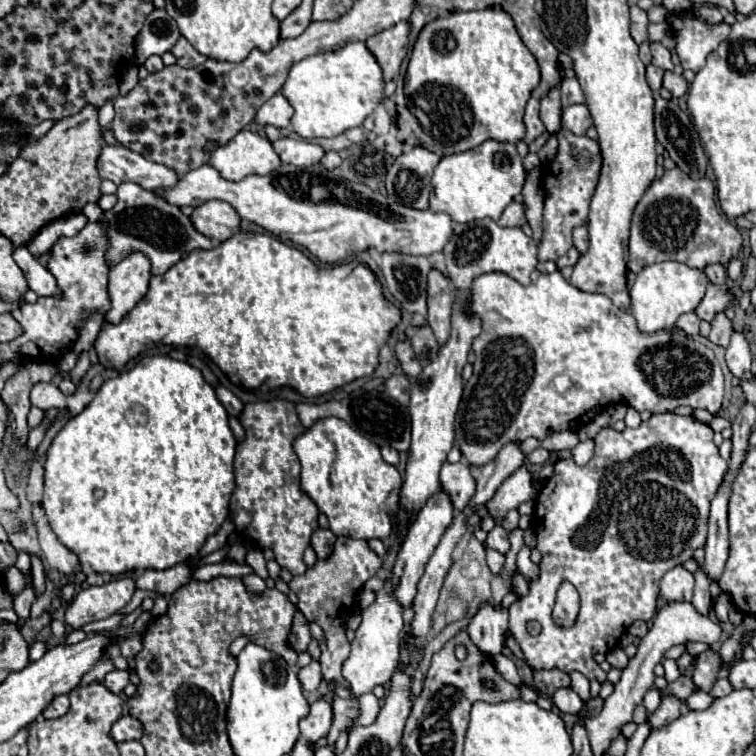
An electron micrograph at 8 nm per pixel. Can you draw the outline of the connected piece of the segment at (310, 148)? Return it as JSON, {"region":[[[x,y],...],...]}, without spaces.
{"region":[[[282,137],[276,139],[272,143],[274,151],[278,153],[278,157],[282,159],[282,163],[290,163],[296,167],[306,167],[306,165],[314,165],[320,163],[324,151],[318,143],[306,141],[306,139],[292,139],[292,137]]]}

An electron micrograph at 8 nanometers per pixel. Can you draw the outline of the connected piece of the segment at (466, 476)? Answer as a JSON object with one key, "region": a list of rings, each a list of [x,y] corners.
{"region":[[[444,461],[440,471],[440,489],[450,497],[456,513],[464,511],[476,493],[476,483],[468,465]]]}

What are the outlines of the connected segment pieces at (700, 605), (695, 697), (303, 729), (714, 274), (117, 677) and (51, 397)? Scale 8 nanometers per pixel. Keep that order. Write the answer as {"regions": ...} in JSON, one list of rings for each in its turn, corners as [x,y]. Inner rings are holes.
{"regions":[[[[700,563],[700,567],[698,567],[698,571],[696,571],[696,587],[694,587],[694,599],[692,599],[692,605],[700,611],[700,613],[704,613],[704,615],[708,615],[710,613],[710,579],[706,577],[706,573],[702,573],[702,563]]],[[[696,691],[696,693],[692,693],[692,695],[686,699],[686,705],[688,705],[688,709],[692,709],[692,711],[706,709],[706,707],[710,707],[712,703],[714,703],[714,697],[712,697],[710,693],[706,693],[706,691]]],[[[324,699],[310,703],[310,713],[300,721],[300,733],[308,743],[326,737],[332,725],[332,705]]],[[[708,265],[708,267],[704,269],[704,273],[706,273],[706,277],[708,277],[714,285],[718,285],[718,287],[726,289],[726,285],[728,285],[726,267],[722,267],[722,265]]],[[[114,669],[114,671],[110,671],[110,673],[104,677],[104,681],[102,681],[102,683],[104,683],[112,693],[122,693],[122,691],[124,691],[124,687],[128,685],[128,681],[130,681],[128,671]]],[[[36,383],[30,393],[30,403],[42,411],[64,409],[66,395],[56,387],[56,383]]]]}

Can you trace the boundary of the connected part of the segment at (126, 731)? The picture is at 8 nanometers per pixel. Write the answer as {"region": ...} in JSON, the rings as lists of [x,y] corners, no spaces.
{"region":[[[124,715],[112,725],[114,741],[128,741],[128,739],[140,739],[140,737],[142,737],[142,723],[132,715]]]}

